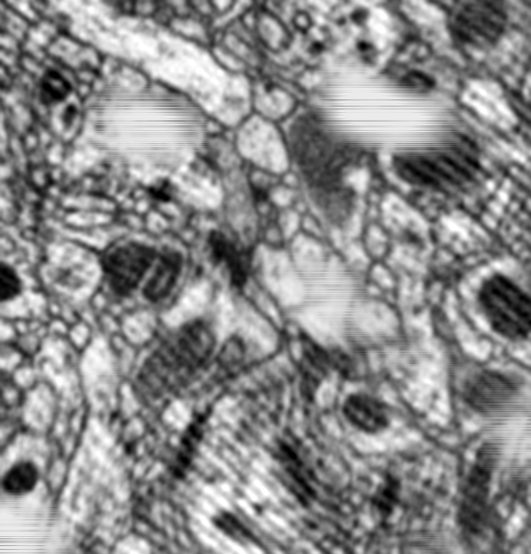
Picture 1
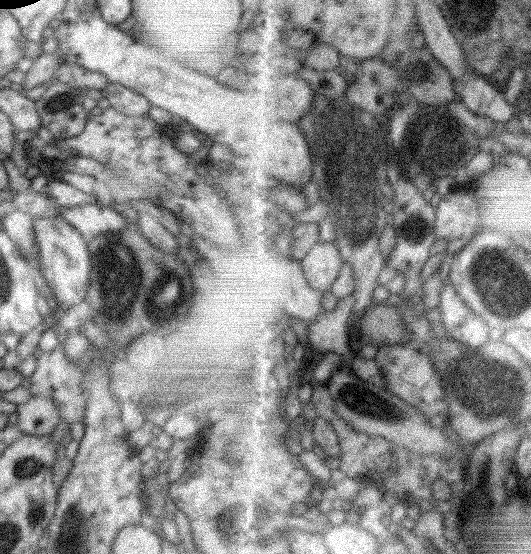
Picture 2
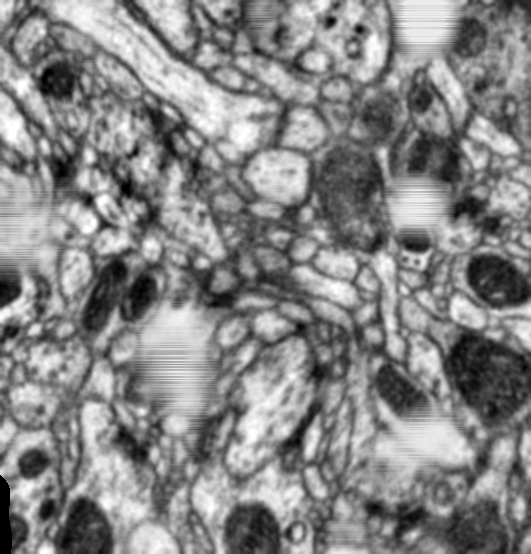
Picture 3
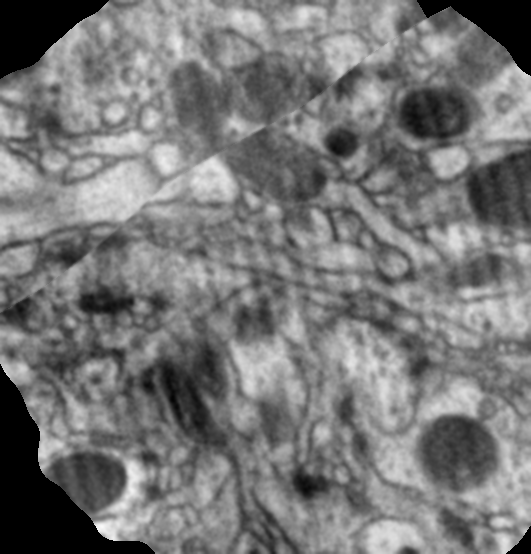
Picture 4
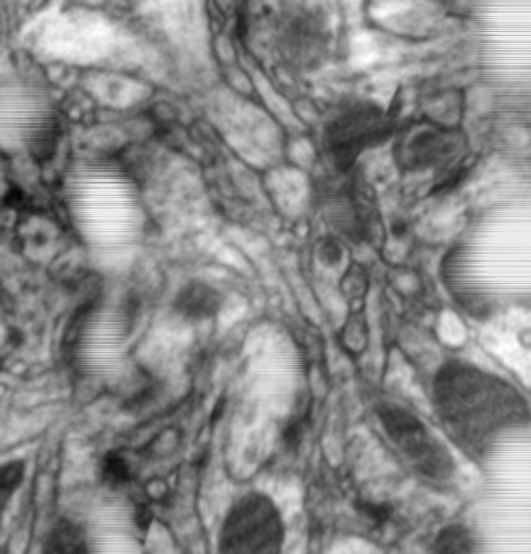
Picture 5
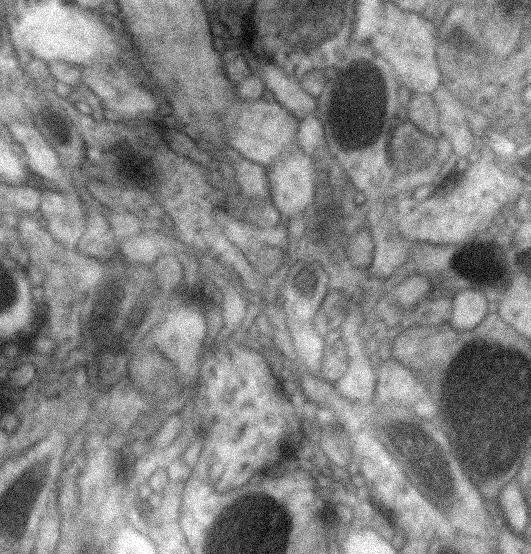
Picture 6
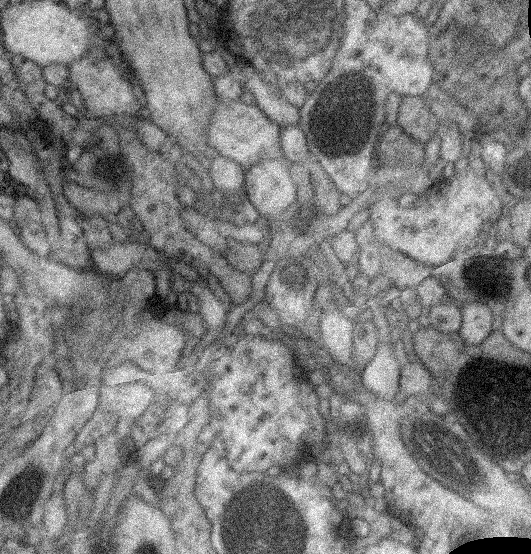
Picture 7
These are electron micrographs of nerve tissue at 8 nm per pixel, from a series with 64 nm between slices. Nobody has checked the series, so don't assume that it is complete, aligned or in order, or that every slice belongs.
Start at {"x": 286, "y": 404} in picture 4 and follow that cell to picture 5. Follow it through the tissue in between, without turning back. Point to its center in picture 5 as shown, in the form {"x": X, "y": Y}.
{"x": 168, "y": 351}

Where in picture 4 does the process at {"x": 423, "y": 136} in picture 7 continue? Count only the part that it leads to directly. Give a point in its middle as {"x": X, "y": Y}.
{"x": 232, "y": 51}

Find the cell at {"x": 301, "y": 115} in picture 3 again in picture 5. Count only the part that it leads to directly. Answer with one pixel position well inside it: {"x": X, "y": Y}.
{"x": 302, "y": 152}

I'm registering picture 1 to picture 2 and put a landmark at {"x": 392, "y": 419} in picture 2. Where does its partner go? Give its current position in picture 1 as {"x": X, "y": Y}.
{"x": 397, "y": 433}

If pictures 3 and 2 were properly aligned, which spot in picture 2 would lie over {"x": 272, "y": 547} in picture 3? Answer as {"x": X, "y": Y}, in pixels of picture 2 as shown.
{"x": 261, "y": 521}

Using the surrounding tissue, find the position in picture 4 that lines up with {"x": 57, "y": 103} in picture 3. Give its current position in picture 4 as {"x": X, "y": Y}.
{"x": 22, "y": 314}

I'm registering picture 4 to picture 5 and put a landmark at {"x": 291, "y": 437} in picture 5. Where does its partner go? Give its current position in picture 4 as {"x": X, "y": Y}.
{"x": 425, "y": 367}

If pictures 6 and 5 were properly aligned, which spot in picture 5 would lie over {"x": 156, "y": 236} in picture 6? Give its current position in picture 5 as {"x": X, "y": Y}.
{"x": 137, "y": 249}

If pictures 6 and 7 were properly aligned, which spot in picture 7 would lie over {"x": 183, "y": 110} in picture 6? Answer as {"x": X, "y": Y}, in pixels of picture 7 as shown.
{"x": 158, "y": 100}

